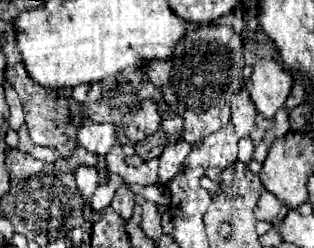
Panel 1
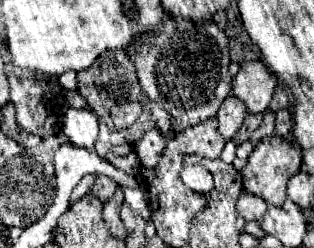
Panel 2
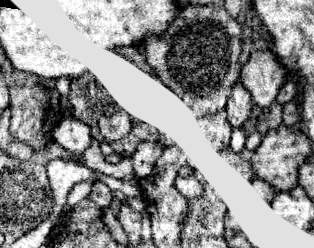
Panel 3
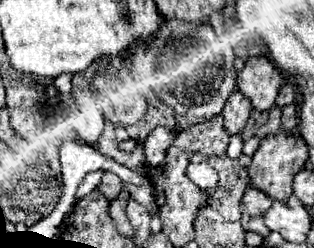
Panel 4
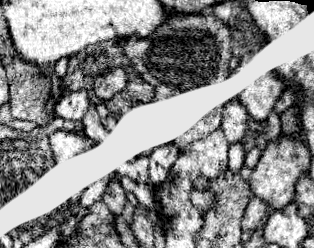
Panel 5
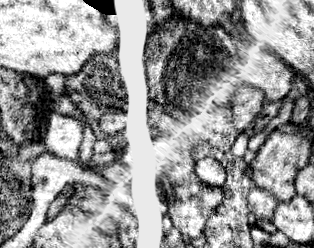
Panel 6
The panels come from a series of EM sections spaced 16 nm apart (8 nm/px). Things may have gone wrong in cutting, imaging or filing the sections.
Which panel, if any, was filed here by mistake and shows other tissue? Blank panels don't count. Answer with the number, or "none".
none

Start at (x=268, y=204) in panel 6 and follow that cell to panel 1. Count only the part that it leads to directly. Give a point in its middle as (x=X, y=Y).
(x=269, y=209)

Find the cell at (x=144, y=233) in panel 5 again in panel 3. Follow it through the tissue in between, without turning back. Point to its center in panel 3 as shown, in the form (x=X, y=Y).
(x=131, y=221)

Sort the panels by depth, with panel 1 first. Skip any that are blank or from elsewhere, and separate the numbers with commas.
1, 5, 3, 4, 2, 6

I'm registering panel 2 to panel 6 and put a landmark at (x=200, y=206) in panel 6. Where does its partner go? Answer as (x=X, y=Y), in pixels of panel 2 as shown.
(x=184, y=213)

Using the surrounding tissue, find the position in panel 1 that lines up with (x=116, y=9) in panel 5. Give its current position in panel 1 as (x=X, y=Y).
(x=133, y=30)

